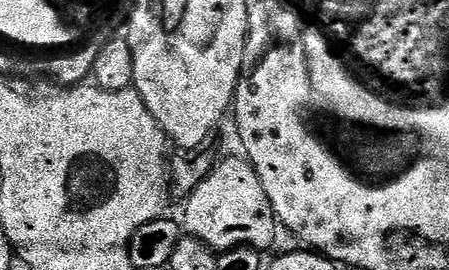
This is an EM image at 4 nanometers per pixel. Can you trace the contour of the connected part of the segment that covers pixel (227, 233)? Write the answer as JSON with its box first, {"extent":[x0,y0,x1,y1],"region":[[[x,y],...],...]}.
{"extent":[180,157,274,253],"region":[[[245,157],[226,159],[219,167],[217,164],[197,189],[190,192],[185,203],[186,212],[180,218],[185,234],[215,253],[235,251],[237,247],[253,247],[266,253],[274,243],[274,210],[254,166]]]}

